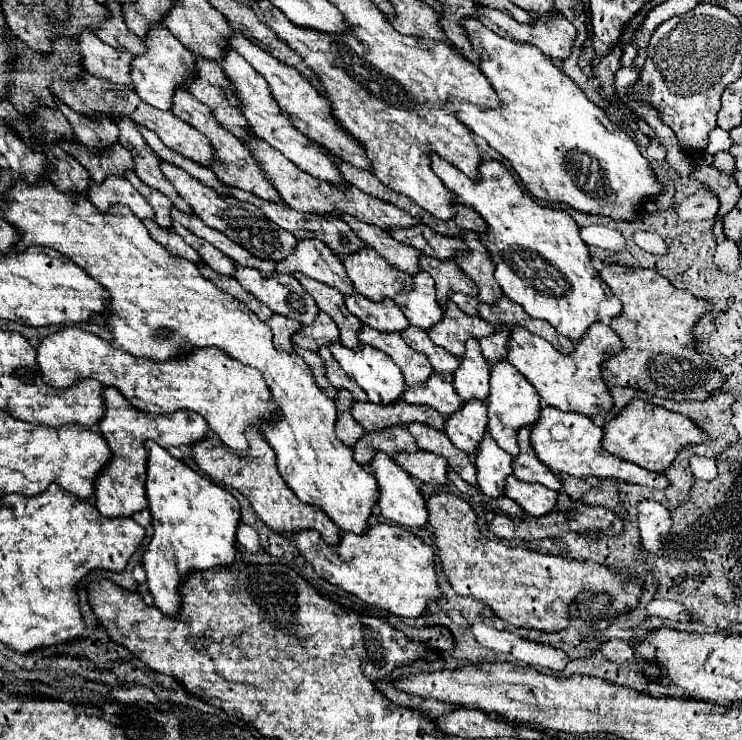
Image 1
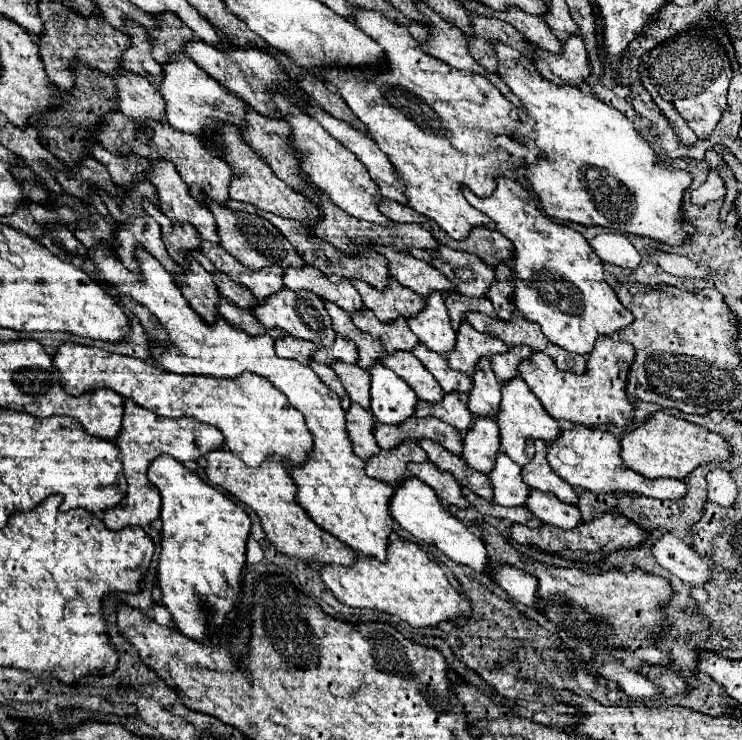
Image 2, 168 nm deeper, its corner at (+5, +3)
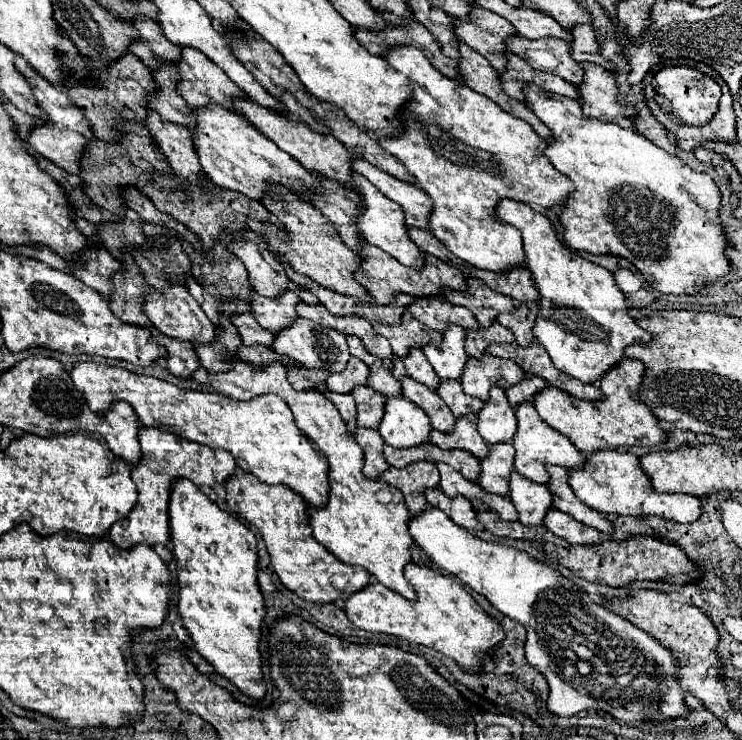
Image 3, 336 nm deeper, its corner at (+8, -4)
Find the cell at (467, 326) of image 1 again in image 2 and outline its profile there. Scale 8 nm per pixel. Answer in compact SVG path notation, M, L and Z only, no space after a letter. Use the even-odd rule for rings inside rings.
M464 320L456 332L454 350L444 354L444 358L448 360L450 368L464 372L464 374L472 374L472 370L476 366L476 358L494 356L498 352L506 352L508 348L510 346L500 342L498 338L492 338L490 334L480 334Z

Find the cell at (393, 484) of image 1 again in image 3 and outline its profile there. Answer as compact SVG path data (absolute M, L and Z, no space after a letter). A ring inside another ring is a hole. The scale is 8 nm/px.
M429 507L423 515L413 517L409 525L411 537L415 543L445 571L461 579L465 585L469 585L473 591L481 593L497 611L507 615L509 619L515 619L525 625L527 629L527 643L525 643L525 657L529 665L539 669L547 683L549 683L549 697L547 697L547 711L559 717L571 717L579 713L609 713L617 721L623 723L637 723L637 721L671 721L677 717L687 717L689 707L685 703L685 695L681 699L671 699L671 705L643 705L643 701L633 701L627 707L623 707L619 701L611 699L609 685L603 677L615 679L617 687L627 687L637 675L647 677L667 677L675 679L679 673L679 657L673 649L661 645L655 637L641 631L627 619L619 617L617 613L609 611L607 607L595 603L583 589L579 589L571 579L563 577L557 569L533 559L525 551L519 551L515 547L503 545L503 543L487 543L469 531L455 525L445 513Z

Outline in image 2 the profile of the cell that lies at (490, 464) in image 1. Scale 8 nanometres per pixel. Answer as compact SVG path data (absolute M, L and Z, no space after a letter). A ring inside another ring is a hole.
M504 452L496 454L496 464L488 474L494 490L494 502L500 506L524 506L528 498L528 484L520 478L520 466Z

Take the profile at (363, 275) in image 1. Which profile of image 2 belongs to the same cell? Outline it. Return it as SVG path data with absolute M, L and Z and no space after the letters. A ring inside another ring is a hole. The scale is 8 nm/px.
M352 278L352 284L360 292L364 306L370 308L382 322L390 322L398 316L408 318L424 308L424 298L396 282L396 278L388 278L388 286L384 290L376 290L358 278Z

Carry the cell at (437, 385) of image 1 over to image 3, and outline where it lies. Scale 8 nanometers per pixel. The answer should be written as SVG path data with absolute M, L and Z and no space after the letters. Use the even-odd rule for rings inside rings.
M469 413L469 417L459 417L457 419L457 429L445 437L445 433L433 431L433 445L441 447L443 451L453 451L453 449L463 449L473 453L477 459L487 457L489 445L483 441L483 437L477 431L477 415Z

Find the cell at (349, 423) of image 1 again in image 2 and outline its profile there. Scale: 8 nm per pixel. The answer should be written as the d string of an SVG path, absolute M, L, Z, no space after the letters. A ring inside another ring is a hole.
M356 402L350 404L350 408L346 410L346 430L348 430L348 438L352 442L354 452L364 460L370 458L376 450L380 450L380 446L374 440L374 416L370 410L360 408Z

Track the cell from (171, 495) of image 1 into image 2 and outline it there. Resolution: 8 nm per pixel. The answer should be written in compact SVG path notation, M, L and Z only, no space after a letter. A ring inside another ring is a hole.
M164 454L150 464L148 482L156 486L162 496L162 550L158 560L162 604L172 614L176 628L190 638L224 632L228 614L240 602L240 572L246 562L246 540L250 534L250 518L246 510L216 488L204 484L198 474L190 472L178 460ZM202 604L212 606L216 612L210 620L212 628L208 628L206 616L198 610Z

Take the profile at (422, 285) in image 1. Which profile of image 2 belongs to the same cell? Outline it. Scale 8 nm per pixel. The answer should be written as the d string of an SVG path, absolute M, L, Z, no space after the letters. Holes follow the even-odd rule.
M432 290L432 294L426 296L424 310L420 310L420 314L410 316L408 326L418 336L418 340L434 352L446 354L454 346L456 332L450 326L444 298L438 290Z

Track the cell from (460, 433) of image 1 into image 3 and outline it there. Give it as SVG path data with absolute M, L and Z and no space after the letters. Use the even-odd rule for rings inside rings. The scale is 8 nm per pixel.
M491 445L489 457L481 459L479 485L489 493L505 497L509 493L509 477L515 471L513 457L515 457L513 445Z

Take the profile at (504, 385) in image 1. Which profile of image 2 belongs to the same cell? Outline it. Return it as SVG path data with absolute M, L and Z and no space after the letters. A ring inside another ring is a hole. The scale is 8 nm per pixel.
M514 376L502 384L502 402L496 414L496 422L500 428L500 450L508 454L518 466L524 466L534 454L534 440L552 442L556 434L560 434L560 424L554 420L540 404L540 400L532 394L528 384Z

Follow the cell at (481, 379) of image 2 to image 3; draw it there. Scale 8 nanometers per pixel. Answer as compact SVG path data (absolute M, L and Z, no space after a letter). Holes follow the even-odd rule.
M493 389L489 401L479 413L479 433L481 437L493 445L493 443L511 443L517 431L517 417L513 407L509 405L505 391Z

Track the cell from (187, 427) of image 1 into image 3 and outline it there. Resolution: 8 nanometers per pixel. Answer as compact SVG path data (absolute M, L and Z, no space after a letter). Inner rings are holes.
M141 429L139 443L143 451L143 459L139 465L131 469L131 477L137 485L139 499L127 519L117 521L111 531L109 539L121 549L133 549L135 545L167 545L171 539L169 531L169 493L177 479L189 479L197 487L207 485L225 485L225 481L235 473L237 465L229 451L223 449L209 449L203 445L193 445L191 441L181 441L173 437L173 433L159 433L159 429Z

